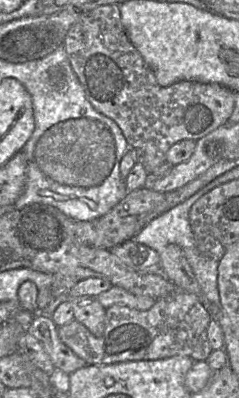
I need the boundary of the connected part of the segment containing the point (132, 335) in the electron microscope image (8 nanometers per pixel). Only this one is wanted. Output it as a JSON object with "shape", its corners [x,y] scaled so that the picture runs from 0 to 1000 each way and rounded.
{"shape":[[[774,731],[665,749],[644,766],[607,781],[519,766],[473,766],[444,776],[439,829],[427,844],[389,842],[360,819],[322,804],[243,822],[255,857],[364,917],[477,915],[523,907],[657,905],[741,892],[787,894],[812,907],[858,907],[887,884],[866,849],[866,824],[887,802],[879,784],[841,761],[828,744]]]}

